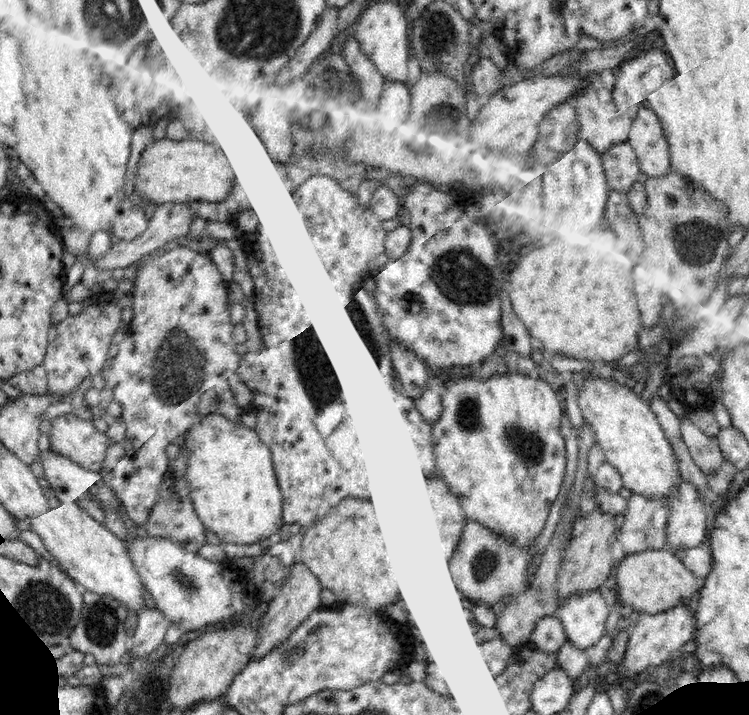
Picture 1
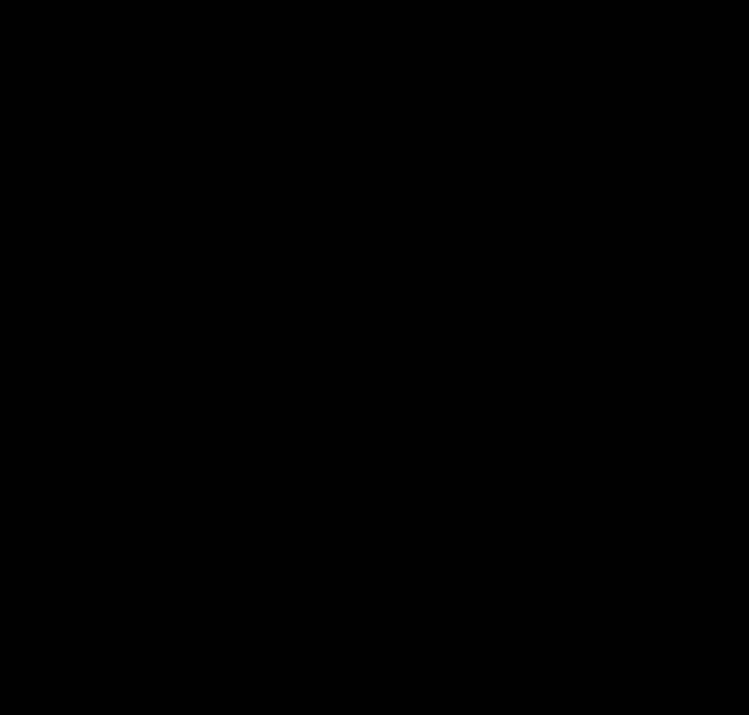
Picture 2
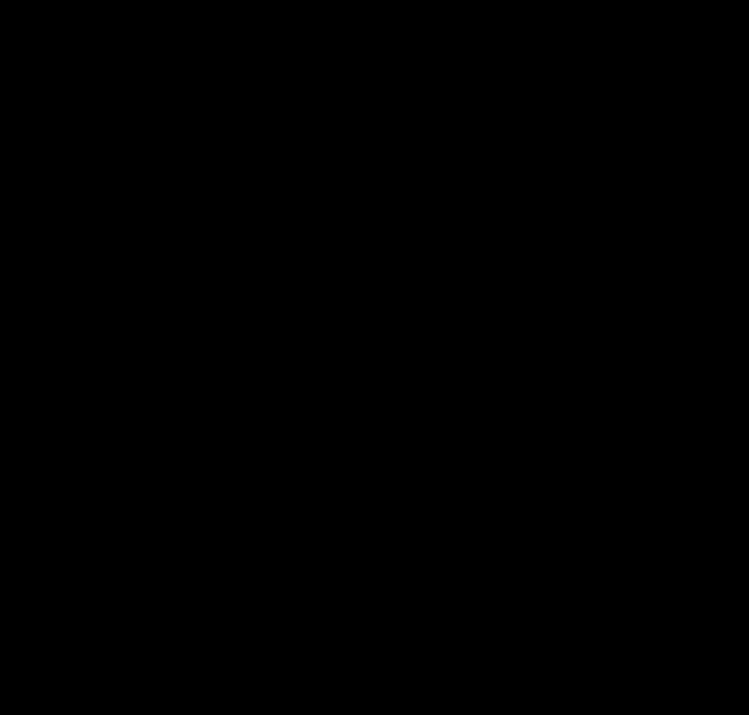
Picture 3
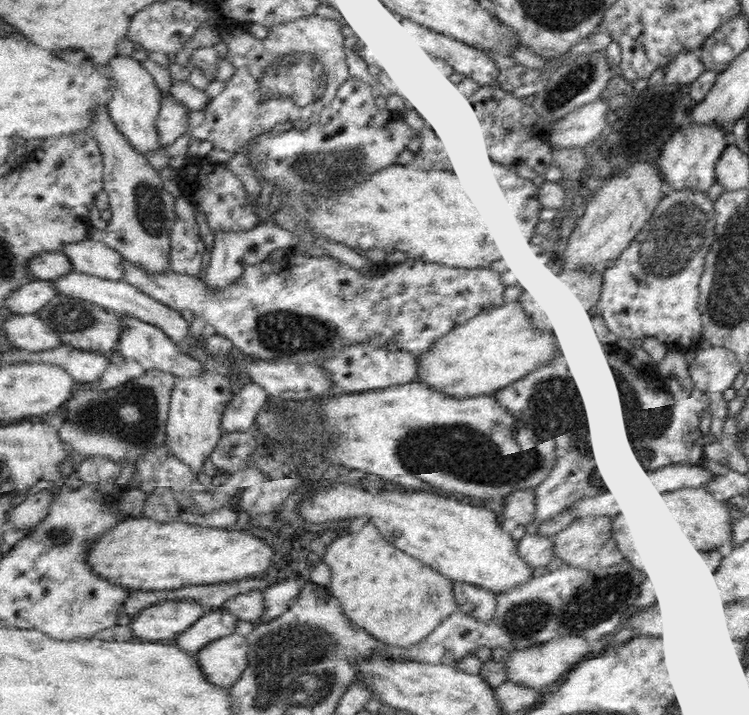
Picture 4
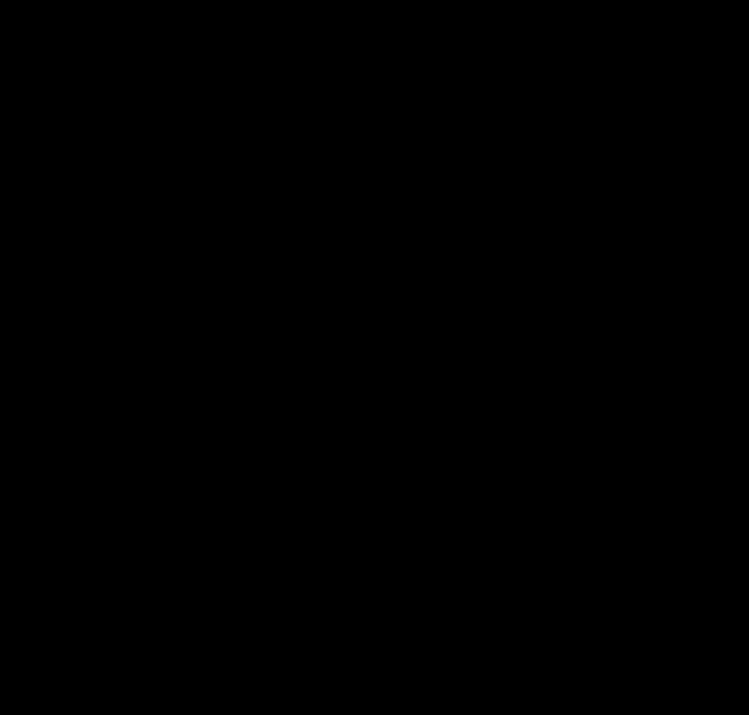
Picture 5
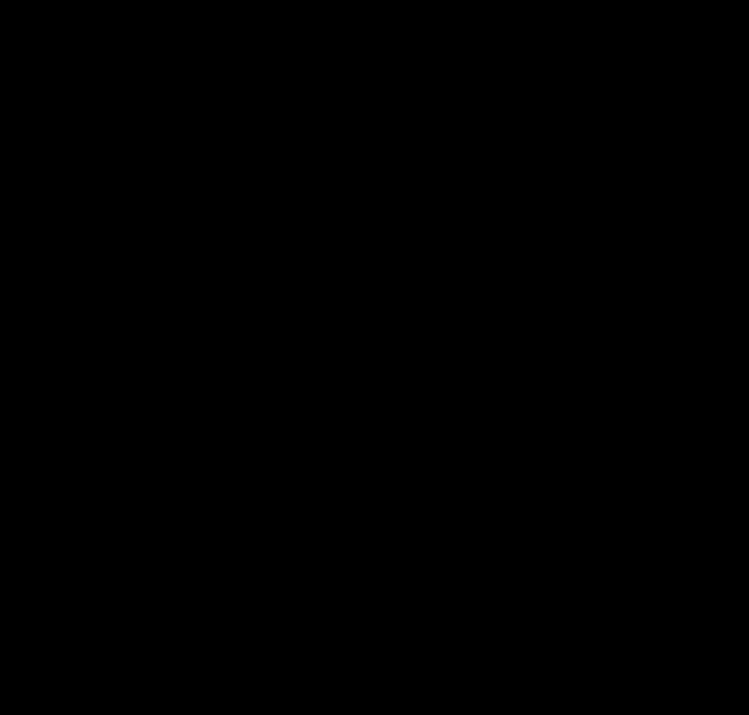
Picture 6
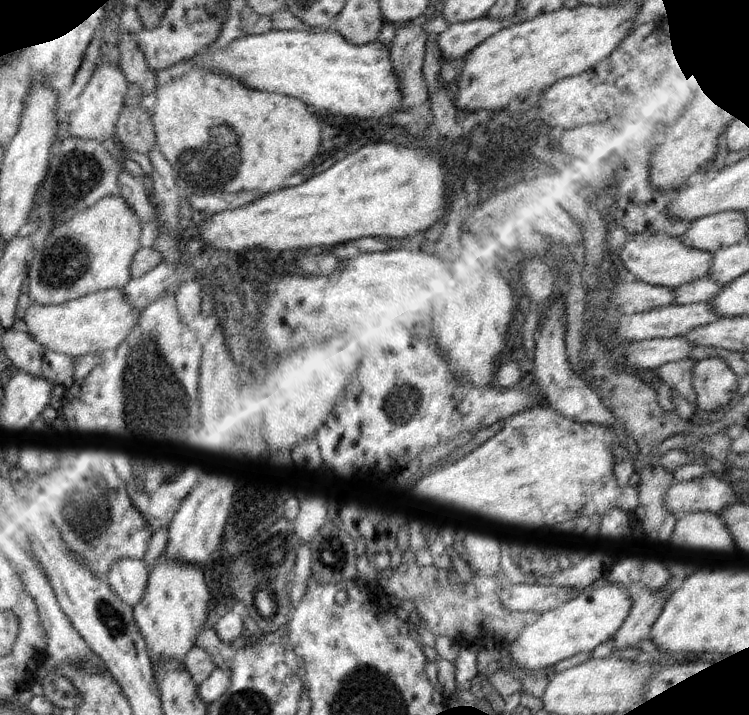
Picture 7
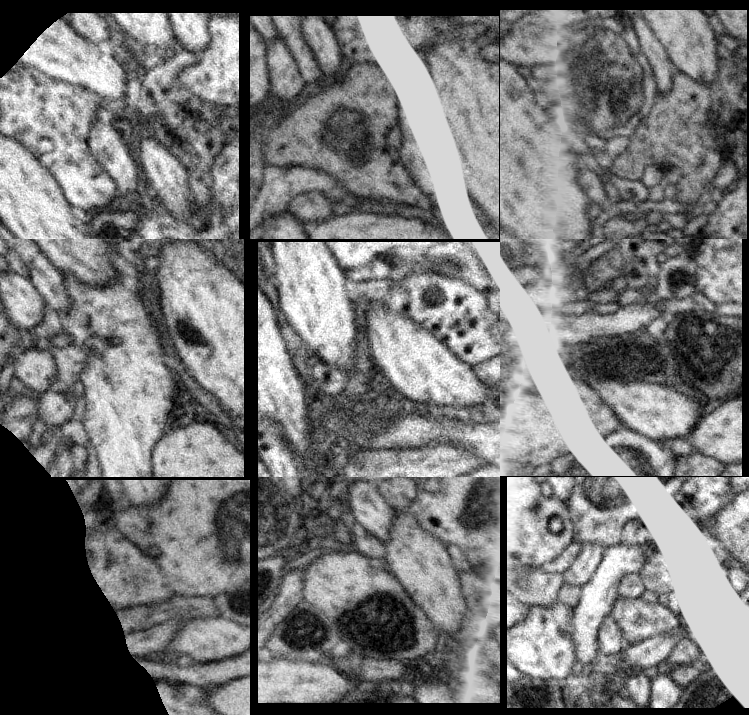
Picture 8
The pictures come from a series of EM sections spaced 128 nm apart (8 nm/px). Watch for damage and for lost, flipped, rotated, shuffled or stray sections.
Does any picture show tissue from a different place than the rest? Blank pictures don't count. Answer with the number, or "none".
none

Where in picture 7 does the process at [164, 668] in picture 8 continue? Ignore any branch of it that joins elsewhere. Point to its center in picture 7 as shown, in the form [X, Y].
[131, 190]

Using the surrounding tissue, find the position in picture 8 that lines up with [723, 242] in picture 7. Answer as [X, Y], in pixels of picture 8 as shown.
[208, 28]

